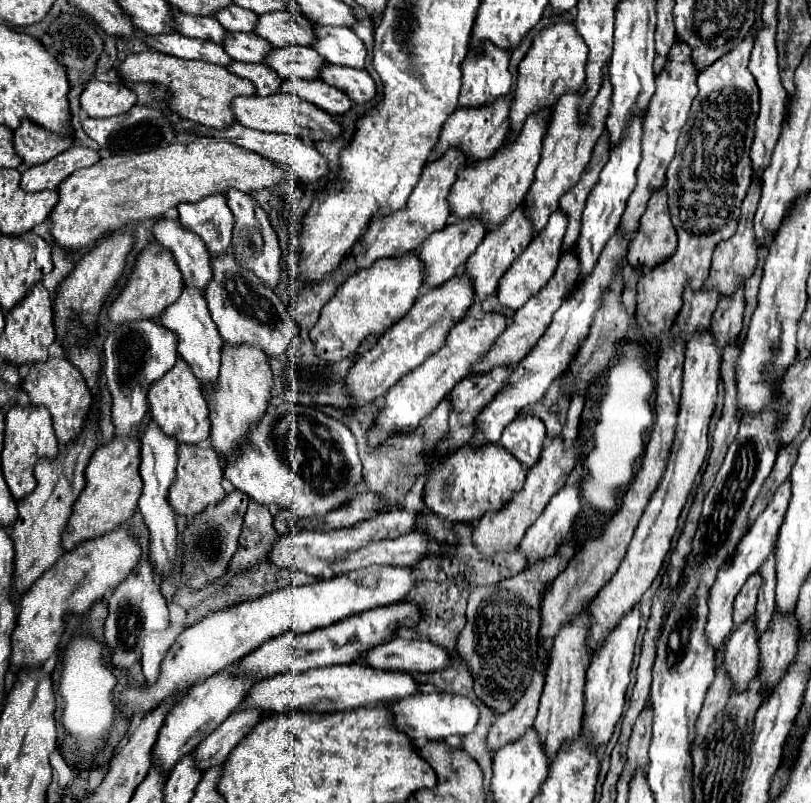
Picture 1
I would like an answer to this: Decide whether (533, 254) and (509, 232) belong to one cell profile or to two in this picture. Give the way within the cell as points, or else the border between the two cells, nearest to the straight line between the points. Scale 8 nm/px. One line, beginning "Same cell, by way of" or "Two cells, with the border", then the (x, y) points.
Two cells, with the border (496, 294), (499, 280), (509, 270), (511, 264), (521, 255), (521, 252), (529, 246), (534, 237)

